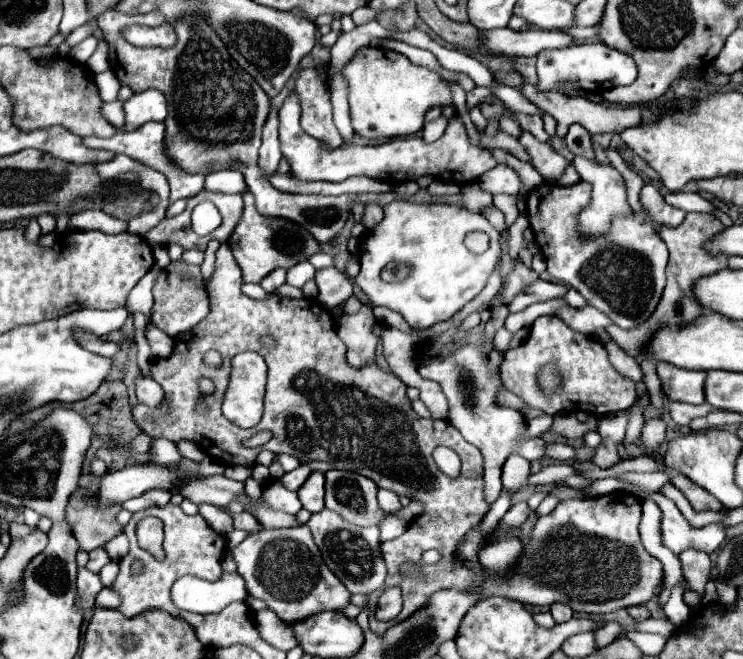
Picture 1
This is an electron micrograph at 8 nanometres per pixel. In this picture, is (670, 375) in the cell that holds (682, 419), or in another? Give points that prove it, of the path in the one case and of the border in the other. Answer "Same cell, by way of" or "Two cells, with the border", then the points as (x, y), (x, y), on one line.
Two cells, with the border (667, 402), (677, 401), (686, 402), (687, 404), (694, 405), (701, 405), (706, 403)

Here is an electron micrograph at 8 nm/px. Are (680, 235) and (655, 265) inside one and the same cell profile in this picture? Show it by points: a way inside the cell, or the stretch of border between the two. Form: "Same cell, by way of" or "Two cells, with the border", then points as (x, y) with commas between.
Two cells, with the border (666, 282), (668, 248), (665, 244), (665, 241), (661, 240), (661, 237), (657, 233)

